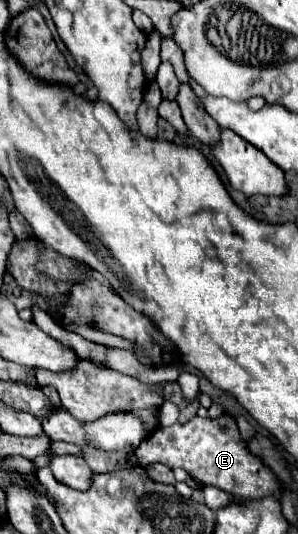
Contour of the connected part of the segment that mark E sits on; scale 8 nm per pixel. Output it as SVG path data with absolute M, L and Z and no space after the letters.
M195 415L187 423L175 423L173 427L157 427L135 449L135 455L141 467L147 467L151 463L163 463L171 469L183 467L201 485L213 485L233 495L249 499L259 499L263 495L279 497L279 481L257 457L247 451L239 435L237 423L231 415L221 415L221 419Z

